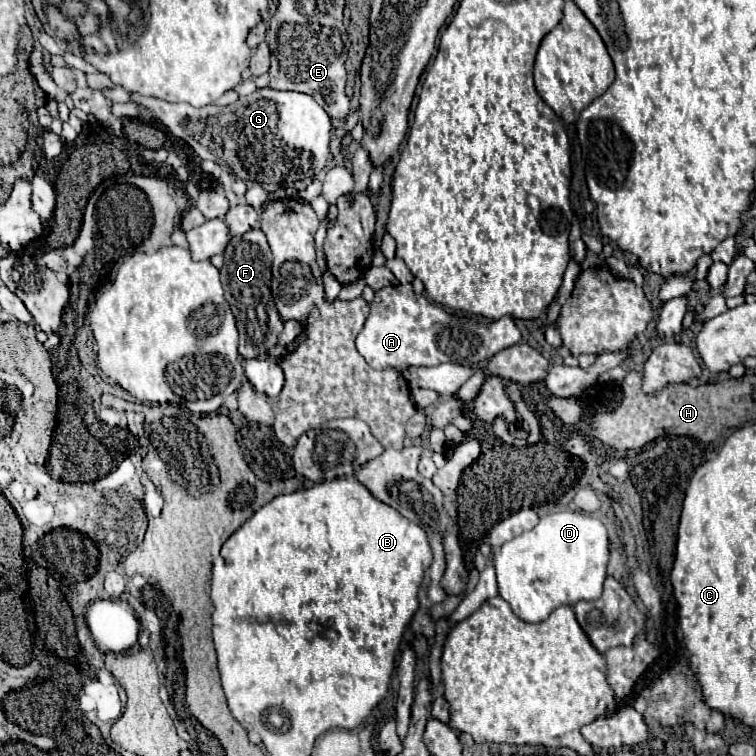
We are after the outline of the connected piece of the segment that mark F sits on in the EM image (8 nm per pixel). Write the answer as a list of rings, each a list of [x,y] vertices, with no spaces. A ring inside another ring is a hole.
[[[254,229],[254,231],[248,231],[246,235],[232,237],[224,251],[222,285],[226,291],[226,301],[230,303],[238,323],[238,333],[240,333],[238,351],[242,357],[248,357],[248,359],[254,359],[262,351],[274,357],[286,355],[286,349],[276,345],[278,333],[282,331],[282,319],[276,311],[276,305],[270,293],[270,265],[272,265],[272,251],[262,229]]]

